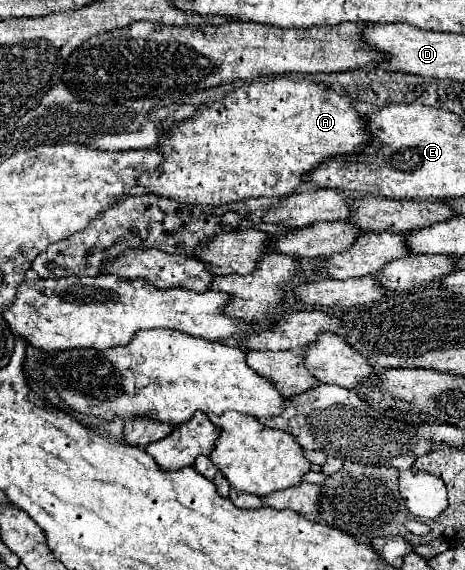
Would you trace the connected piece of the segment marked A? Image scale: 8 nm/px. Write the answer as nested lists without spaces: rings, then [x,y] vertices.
[[[259,80],[225,94],[223,100],[201,104],[199,114],[173,124],[169,134],[159,138],[155,146],[155,150],[163,154],[161,164],[153,172],[143,172],[137,184],[145,188],[145,192],[185,204],[221,206],[259,196],[281,198],[299,188],[303,174],[313,170],[321,160],[357,152],[357,148],[363,148],[367,142],[369,132],[365,130],[365,120],[353,110],[353,100],[347,94],[337,94],[327,86],[305,80]]]

